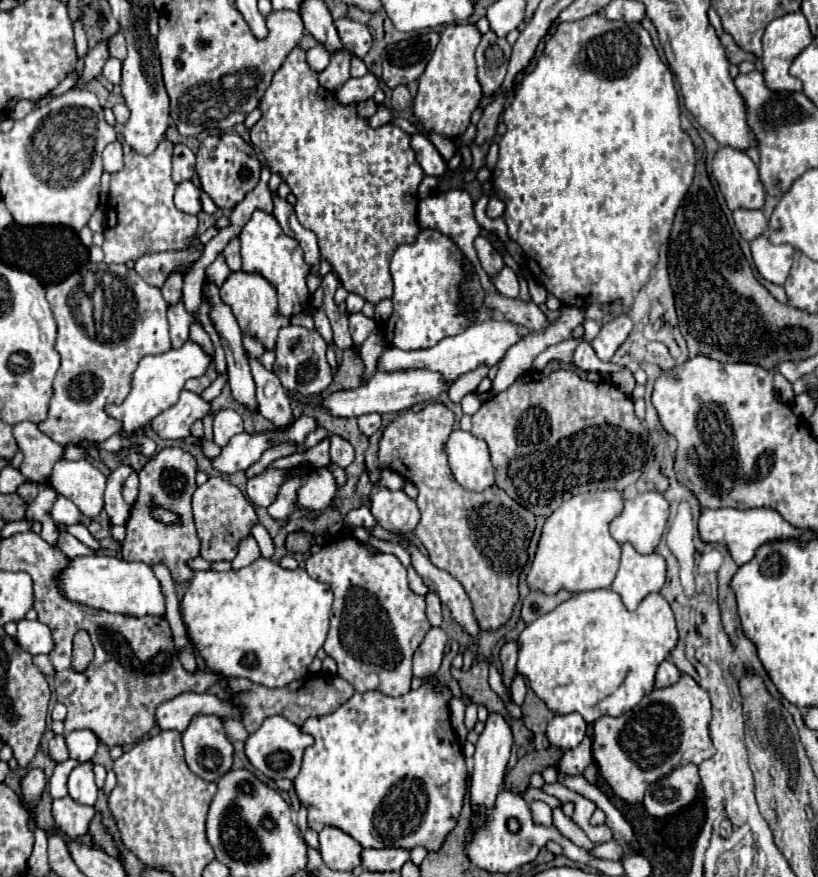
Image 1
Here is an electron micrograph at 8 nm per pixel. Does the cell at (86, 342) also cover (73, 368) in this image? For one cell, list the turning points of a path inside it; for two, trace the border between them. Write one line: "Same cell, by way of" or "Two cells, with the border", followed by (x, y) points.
Same cell, by way of (77, 353)

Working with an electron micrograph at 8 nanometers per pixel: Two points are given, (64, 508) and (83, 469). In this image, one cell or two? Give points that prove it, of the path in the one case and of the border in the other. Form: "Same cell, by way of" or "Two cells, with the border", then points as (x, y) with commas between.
Two cells, with the border (58, 495), (64, 495), (65, 497), (71, 499), (71, 501), (73, 501), (73, 503), (77, 505), (82, 515)

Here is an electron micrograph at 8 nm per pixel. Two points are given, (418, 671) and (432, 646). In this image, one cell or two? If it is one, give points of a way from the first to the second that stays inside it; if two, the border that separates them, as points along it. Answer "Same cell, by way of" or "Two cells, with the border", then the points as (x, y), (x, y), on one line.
Same cell, by way of (426, 657)

